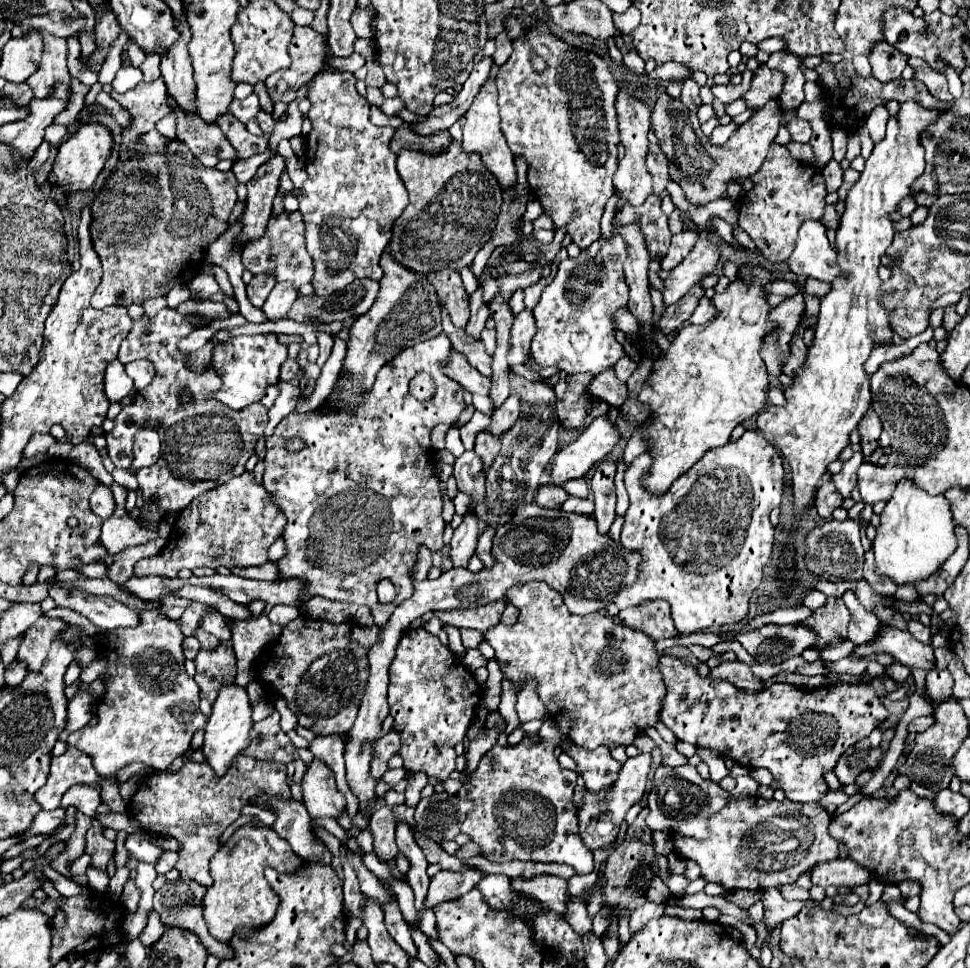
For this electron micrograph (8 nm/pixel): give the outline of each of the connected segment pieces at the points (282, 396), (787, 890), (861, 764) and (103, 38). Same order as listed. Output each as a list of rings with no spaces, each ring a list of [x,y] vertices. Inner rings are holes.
[[[279,381],[279,387],[281,387],[281,393],[279,393],[279,397],[275,399],[273,407],[269,409],[269,425],[267,425],[267,429],[265,429],[265,437],[271,437],[275,425],[277,425],[283,417],[287,417],[287,415],[295,409],[297,401],[301,399],[301,397],[299,397],[299,385],[297,385],[297,383]]]
[[[796,884],[783,886],[781,889],[781,894],[786,900],[806,901],[811,899],[809,892],[797,886]]]
[[[863,739],[861,743],[855,743],[853,747],[849,747],[841,759],[837,761],[837,767],[835,767],[835,775],[839,777],[839,781],[843,785],[849,785],[849,783],[855,783],[855,777],[865,771],[865,769],[871,769],[871,767],[877,767],[881,759],[881,751],[879,747],[877,749],[871,749],[869,745],[869,739]]]
[[[107,9],[107,13],[101,17],[101,21],[95,27],[95,35],[97,35],[95,45],[97,47],[95,47],[93,55],[91,55],[91,63],[103,65],[103,61],[105,61],[109,49],[111,49],[111,43],[119,37],[119,33],[121,33],[121,27],[119,27],[115,15]]]

